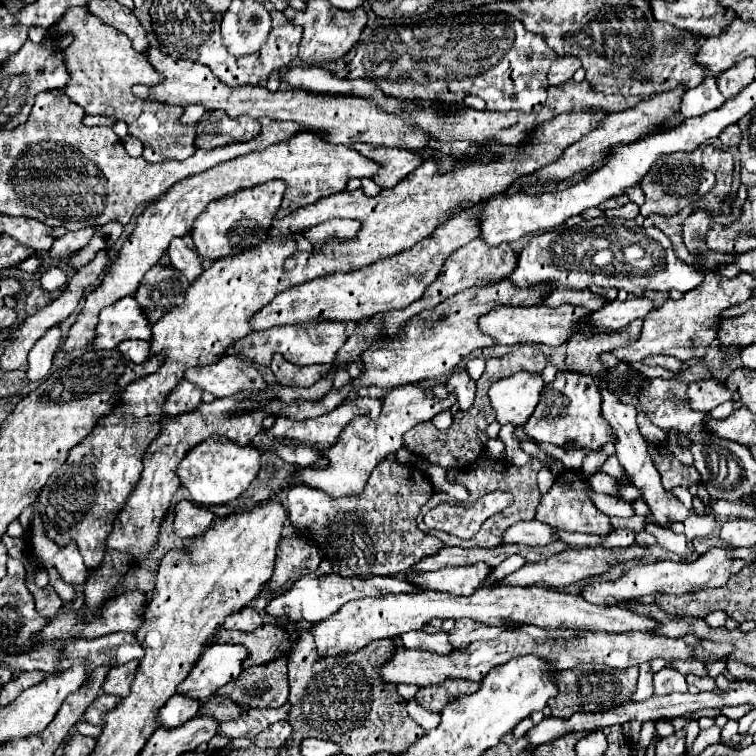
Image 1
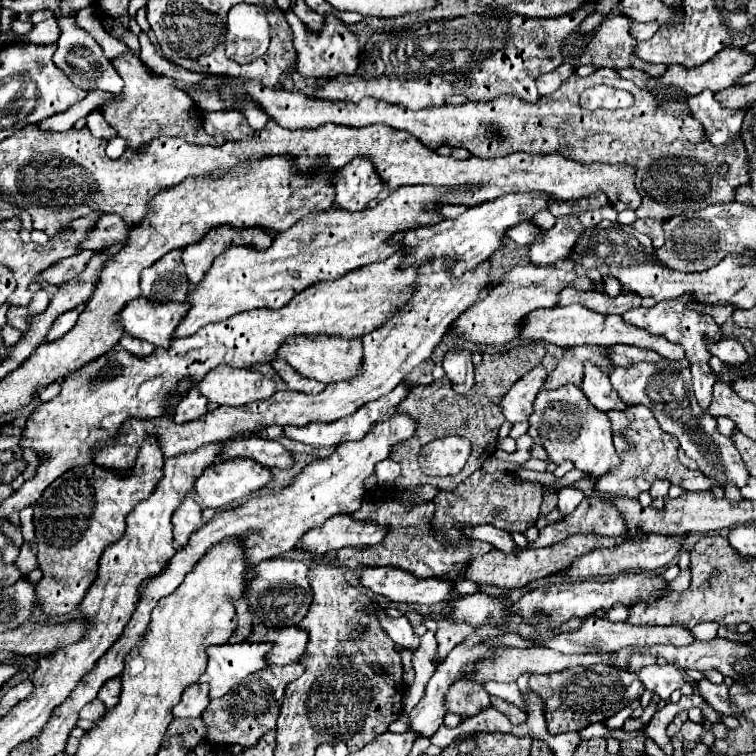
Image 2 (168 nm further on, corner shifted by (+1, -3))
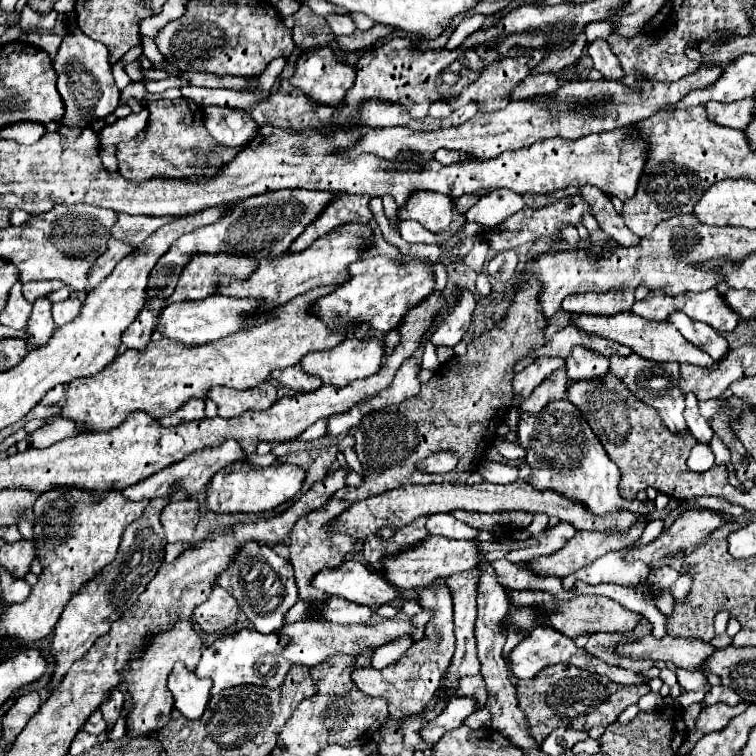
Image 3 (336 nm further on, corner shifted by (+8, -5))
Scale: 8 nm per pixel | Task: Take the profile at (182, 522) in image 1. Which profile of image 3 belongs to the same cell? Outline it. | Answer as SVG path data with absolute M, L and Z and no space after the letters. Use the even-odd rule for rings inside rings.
M193 499L171 501L161 515L161 523L169 543L187 543L193 537L195 525L199 521L199 507Z

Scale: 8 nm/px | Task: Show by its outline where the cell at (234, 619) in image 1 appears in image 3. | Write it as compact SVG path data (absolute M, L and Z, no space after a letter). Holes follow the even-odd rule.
M215 585L215 591L205 603L195 609L197 625L209 635L223 635L235 627L239 619L239 603L225 589Z

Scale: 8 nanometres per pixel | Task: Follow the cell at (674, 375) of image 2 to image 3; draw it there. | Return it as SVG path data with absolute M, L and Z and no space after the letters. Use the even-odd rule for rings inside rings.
M637 353L629 355L629 357L611 357L611 365L609 371L633 393L637 395L637 399L641 399L645 405L655 407L655 411L659 413L661 421L667 425L667 429L675 435L685 435L687 423L683 417L683 409L685 409L685 395L679 389L679 365L677 363L657 363L657 361L649 361Z

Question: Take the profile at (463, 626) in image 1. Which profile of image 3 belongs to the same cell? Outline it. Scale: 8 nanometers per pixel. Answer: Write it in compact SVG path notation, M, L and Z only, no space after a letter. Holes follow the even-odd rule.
M437 579L433 587L425 591L417 591L419 603L425 611L431 611L431 619L425 629L425 637L409 647L409 651L403 653L403 657L385 667L385 669L373 669L361 667L353 671L353 681L361 691L365 691L371 697L385 697L389 701L389 713L393 719L401 719L401 715L417 713L425 707L425 703L435 695L435 691L441 687L443 675L451 663L453 651L455 651L455 631L453 631L453 603L451 593L445 587L443 579Z

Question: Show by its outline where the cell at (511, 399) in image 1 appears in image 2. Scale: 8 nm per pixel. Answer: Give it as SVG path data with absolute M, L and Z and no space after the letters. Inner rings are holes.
M536 365L530 369L520 381L514 383L514 387L504 395L502 399L502 411L506 421L510 423L522 423L528 421L528 417L534 411L534 399L546 381L546 369L542 365Z

